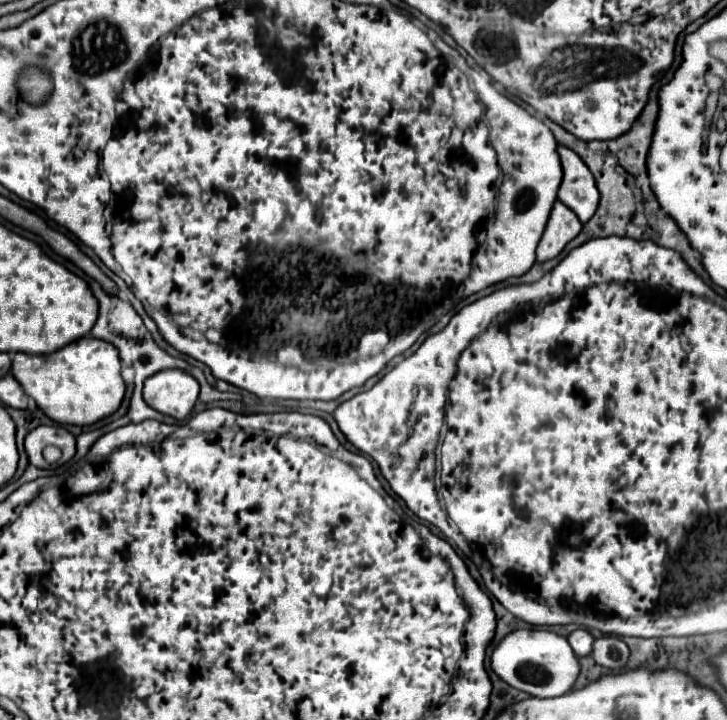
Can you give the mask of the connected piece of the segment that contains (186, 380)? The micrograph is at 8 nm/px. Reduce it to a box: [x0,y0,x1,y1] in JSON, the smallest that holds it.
[143,369,199,421]

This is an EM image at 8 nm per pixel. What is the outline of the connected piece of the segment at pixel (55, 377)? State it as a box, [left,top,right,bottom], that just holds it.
[11,335,125,427]

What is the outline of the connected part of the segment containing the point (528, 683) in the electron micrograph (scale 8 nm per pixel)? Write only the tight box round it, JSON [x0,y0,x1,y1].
[491,629,579,697]

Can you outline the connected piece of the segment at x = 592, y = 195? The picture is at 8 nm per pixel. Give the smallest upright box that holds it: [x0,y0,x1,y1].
[557,145,599,223]

